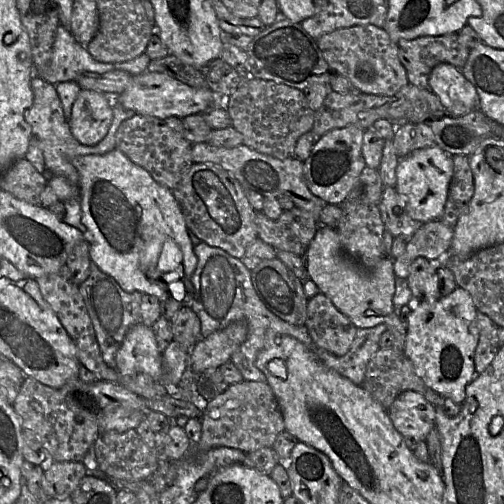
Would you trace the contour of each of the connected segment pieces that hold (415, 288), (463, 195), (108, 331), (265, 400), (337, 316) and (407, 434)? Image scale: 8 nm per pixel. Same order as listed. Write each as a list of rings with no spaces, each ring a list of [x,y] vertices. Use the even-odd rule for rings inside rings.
[[[418,257],[411,263],[407,282],[412,295],[420,301],[436,302],[442,297],[436,269],[425,257]]]
[[[456,154],[453,155],[452,159],[454,171],[444,211],[439,219],[450,227],[456,225],[474,194],[474,178],[469,163],[469,156]]]
[[[93,261],[90,263],[90,274],[80,284],[79,291],[90,316],[102,358],[107,366],[116,369],[115,356],[126,333],[135,324],[141,322],[140,310],[143,294],[138,291],[125,292],[114,278],[102,272]]]
[[[243,380],[229,385],[223,393],[206,403],[200,420],[202,423],[201,438],[198,442],[191,444],[182,459],[172,461],[176,462],[176,472],[183,460],[192,459],[215,447],[231,447],[245,453],[272,447],[277,436],[285,430],[282,412],[267,382]]]
[[[322,292],[309,299],[305,326],[318,347],[336,356],[349,351],[357,330]]]
[[[415,391],[400,393],[387,413],[411,452],[436,427],[435,406]]]

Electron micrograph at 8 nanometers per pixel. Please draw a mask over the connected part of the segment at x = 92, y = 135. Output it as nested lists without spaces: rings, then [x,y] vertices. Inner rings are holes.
[[[81,89],[72,107],[69,120],[75,139],[86,146],[98,144],[107,134],[113,120],[114,97]]]

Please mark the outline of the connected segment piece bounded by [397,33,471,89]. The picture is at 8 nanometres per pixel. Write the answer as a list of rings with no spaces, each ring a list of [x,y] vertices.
[[[457,33],[401,39],[397,48],[409,83],[422,89],[429,88],[429,75],[435,66],[448,63],[461,70],[471,50],[460,42]]]

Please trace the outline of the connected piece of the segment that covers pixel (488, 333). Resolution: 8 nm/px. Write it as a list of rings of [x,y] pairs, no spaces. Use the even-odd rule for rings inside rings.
[[[477,310],[479,341],[475,349],[474,364],[477,374],[481,374],[492,362],[500,348],[498,327],[487,315]]]

